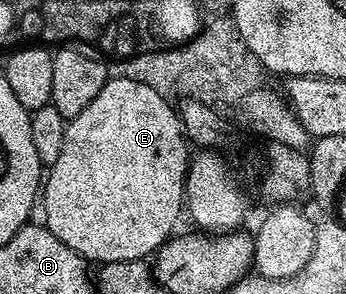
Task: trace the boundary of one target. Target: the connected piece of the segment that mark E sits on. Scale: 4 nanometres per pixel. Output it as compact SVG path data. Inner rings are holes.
M110 77L106 81L106 85L102 85L98 97L94 97L94 101L90 101L90 105L86 105L86 109L82 109L82 113L67 120L62 149L58 152L58 161L47 168L46 178L42 183L42 207L44 203L42 223L50 233L54 233L54 237L58 237L58 241L62 241L62 245L70 245L70 249L74 249L74 253L78 253L84 260L96 265L134 261L135 259L147 260L149 257L155 256L156 252L160 250L160 246L166 240L171 239L177 230L176 222L179 221L180 215L182 219L182 212L185 210L185 183L190 162L190 152L188 153L190 143L184 134L184 126L180 124L177 108L173 104L171 107L168 102L169 100L165 96L158 94L153 87L142 81Z

